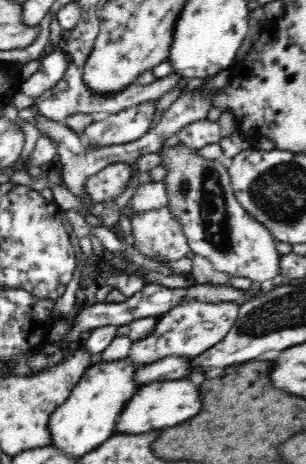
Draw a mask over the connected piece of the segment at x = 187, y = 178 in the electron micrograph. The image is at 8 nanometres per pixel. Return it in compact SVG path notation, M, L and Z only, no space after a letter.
M170 140L169 144L165 144L160 151L164 155L164 161L167 161L165 165L170 166L170 172L164 179L170 193L168 205L178 214L190 250L197 256L206 257L217 271L229 274L230 277L247 278L253 285L268 286L270 281L280 274L281 253L277 252L276 241L271 232L251 217L251 214L237 201L231 187L228 169L216 160L200 157L197 155L197 150L187 148L176 140Z

